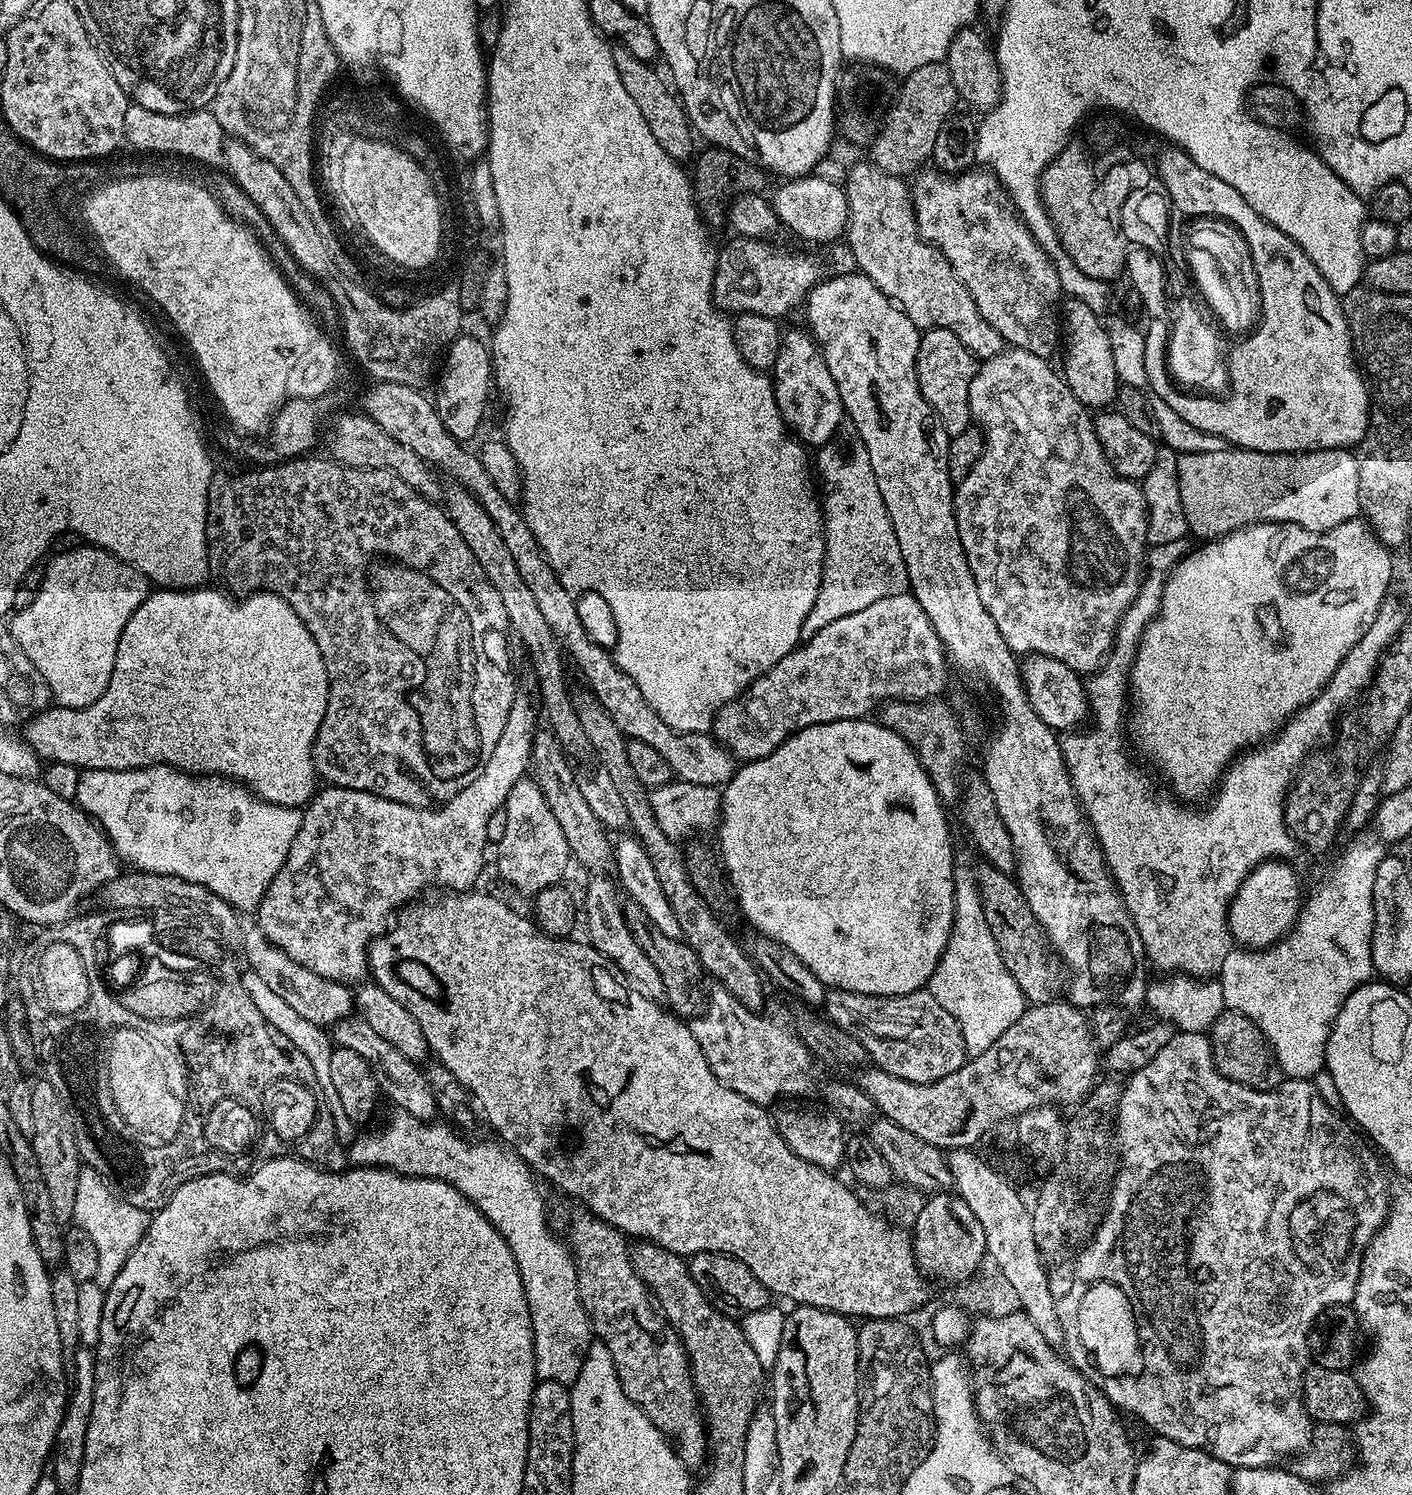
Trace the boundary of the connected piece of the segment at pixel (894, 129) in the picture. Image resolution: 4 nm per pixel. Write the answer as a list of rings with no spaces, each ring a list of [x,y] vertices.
[[[947,63],[918,66],[918,70],[907,73],[899,85],[892,107],[887,109],[884,123],[872,139],[871,163],[876,164],[883,172],[901,178],[911,177],[917,169],[929,163],[938,130],[942,127],[942,122],[953,115],[955,108],[952,107],[955,104],[958,104],[958,97]]]

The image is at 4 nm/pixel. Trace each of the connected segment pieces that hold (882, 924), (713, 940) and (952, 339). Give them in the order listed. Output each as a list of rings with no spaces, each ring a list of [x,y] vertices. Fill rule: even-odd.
[[[868,718],[835,720],[834,722],[826,722],[825,724],[815,724],[809,728],[801,728],[799,732],[794,733],[786,742],[782,742],[770,754],[766,754],[757,760],[741,763],[737,767],[735,774],[733,774],[731,782],[723,785],[722,788],[720,819],[718,821],[718,833],[720,832],[720,848],[718,844],[718,852],[722,857],[722,867],[730,881],[731,887],[734,889],[738,908],[744,911],[745,918],[757,928],[757,933],[763,934],[765,937],[768,937],[795,954],[829,989],[844,989],[846,991],[857,992],[858,994],[880,995],[884,997],[906,995],[912,991],[923,989],[927,985],[929,978],[934,974],[934,970],[946,950],[946,942],[950,938],[950,930],[954,922],[954,878],[952,877],[954,859],[952,860],[952,836],[948,833],[948,820],[944,817],[944,811],[946,811],[945,805],[942,803],[940,795],[934,790],[927,772],[920,765],[920,759],[912,753],[911,746],[905,740],[898,738],[898,734],[886,730],[878,722],[872,721],[871,724],[870,721],[871,719]]]
[[[587,690],[581,692],[581,696],[572,696],[572,702],[582,730],[590,738],[590,743],[597,752],[598,762],[610,774],[611,781],[614,782],[615,789],[626,806],[631,831],[638,837],[646,854],[650,854],[650,862],[654,862],[654,874],[658,874],[658,884],[662,886],[666,900],[670,902],[674,914],[678,917],[678,926],[682,926],[684,943],[691,946],[694,954],[698,954],[700,966],[709,977],[714,976],[721,987],[734,994],[747,1008],[763,1009],[766,980],[760,968],[745,949],[744,952],[740,949],[739,942],[720,925],[721,917],[712,911],[712,907],[704,901],[702,894],[698,894],[698,890],[690,882],[690,874],[684,861],[684,849],[673,837],[666,834],[666,830],[662,830],[662,826],[658,826],[658,818],[654,818],[654,810],[648,801],[649,789],[645,788],[642,782],[638,782],[634,769],[630,766],[630,758],[626,758],[628,740],[622,734],[622,730],[614,726],[614,718],[610,718],[610,714],[602,710],[596,696]]]
[[[930,328],[921,335],[916,355],[916,379],[920,382],[920,392],[950,438],[968,432],[973,423],[972,411],[968,407],[969,386],[977,367],[976,357],[958,342],[958,334]]]

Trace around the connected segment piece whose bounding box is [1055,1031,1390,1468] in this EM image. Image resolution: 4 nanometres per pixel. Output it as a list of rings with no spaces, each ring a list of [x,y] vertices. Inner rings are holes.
[[[1177,1031],[1171,1038],[1170,1042],[1166,1042],[1166,1046],[1162,1046],[1162,1050],[1158,1050],[1158,1054],[1154,1054],[1154,1058],[1146,1066],[1142,1066],[1142,1070],[1131,1073],[1127,1077],[1126,1083],[1123,1085],[1123,1092],[1120,1096],[1120,1102],[1115,1106],[1114,1115],[1114,1140],[1118,1145],[1120,1143],[1120,1154],[1118,1150],[1119,1167],[1115,1169],[1114,1179],[1111,1181],[1112,1193],[1108,1196],[1108,1209],[1104,1212],[1104,1221],[1095,1225],[1090,1239],[1081,1247],[1080,1253],[1076,1256],[1076,1261],[1072,1264],[1072,1277],[1068,1280],[1068,1285],[1064,1289],[1055,1293],[1055,1302],[1057,1312],[1062,1314],[1062,1304],[1084,1304],[1086,1296],[1096,1288],[1096,1286],[1114,1286],[1126,1300],[1126,1304],[1130,1306],[1130,1316],[1132,1316],[1132,1328],[1134,1328],[1134,1342],[1136,1342],[1136,1372],[1140,1372],[1140,1368],[1152,1368],[1152,1380],[1144,1380],[1144,1376],[1136,1376],[1136,1417],[1137,1421],[1142,1422],[1148,1428],[1156,1431],[1157,1437],[1173,1440],[1187,1448],[1198,1448],[1204,1452],[1210,1453],[1218,1458],[1224,1464],[1231,1468],[1266,1468],[1273,1467],[1276,1463],[1276,1455],[1291,1457],[1293,1454],[1299,1454],[1308,1447],[1309,1440],[1312,1439],[1312,1430],[1314,1421],[1308,1415],[1306,1406],[1304,1405],[1304,1382],[1296,1383],[1296,1376],[1304,1376],[1304,1370],[1310,1363],[1308,1355],[1308,1331],[1312,1328],[1312,1324],[1318,1318],[1318,1314],[1322,1314],[1322,1310],[1326,1310],[1335,1304],[1351,1305],[1356,1287],[1358,1286],[1358,1278],[1360,1277],[1360,1268],[1358,1267],[1358,1254],[1364,1254],[1368,1249],[1368,1243],[1374,1235],[1374,1227],[1383,1225],[1387,1220],[1390,1211],[1390,1183],[1384,1174],[1385,1165],[1382,1163],[1381,1157],[1370,1147],[1369,1141],[1337,1109],[1331,1108],[1324,1099],[1318,1094],[1315,1083],[1308,1078],[1288,1078],[1278,1085],[1277,1088],[1271,1088],[1268,1092],[1255,1092],[1253,1088],[1242,1086],[1238,1082],[1234,1082],[1230,1078],[1226,1078],[1214,1066],[1214,1058],[1212,1057],[1212,1041],[1205,1033],[1202,1032],[1181,1032]],[[1332,1224],[1334,1224],[1334,1236],[1336,1238],[1350,1238],[1350,1240],[1336,1240],[1334,1246],[1336,1250],[1332,1250]],[[1272,1368],[1286,1368],[1288,1370],[1288,1396],[1284,1396],[1284,1402],[1274,1402],[1274,1400],[1282,1400],[1282,1396],[1268,1396],[1264,1392],[1264,1388],[1260,1388],[1260,1374],[1270,1372]]]

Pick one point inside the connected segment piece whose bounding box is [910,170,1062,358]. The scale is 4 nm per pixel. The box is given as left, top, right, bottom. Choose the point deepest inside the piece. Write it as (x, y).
(967, 216)

